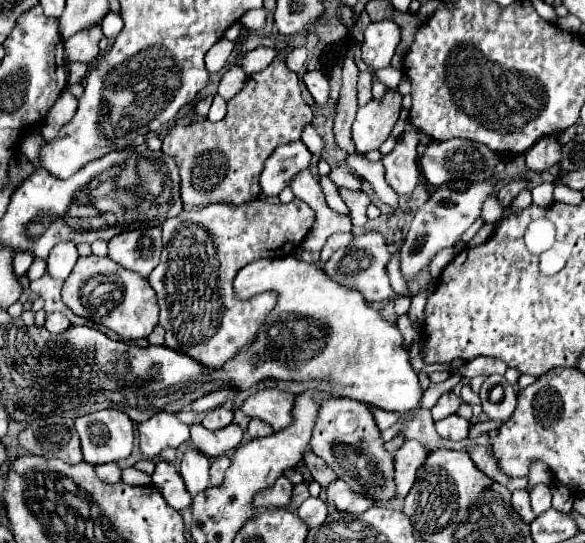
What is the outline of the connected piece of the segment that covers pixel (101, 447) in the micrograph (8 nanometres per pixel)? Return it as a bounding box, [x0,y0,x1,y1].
[75,411,133,465]

